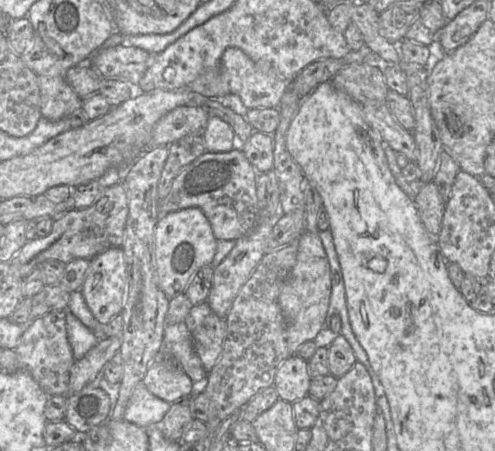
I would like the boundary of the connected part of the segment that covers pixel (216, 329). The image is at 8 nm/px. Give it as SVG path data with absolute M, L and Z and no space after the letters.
M207 301L193 305L185 319L185 324L191 334L193 347L199 356L207 373L214 367L222 352L226 337L226 319L222 319L211 309Z

